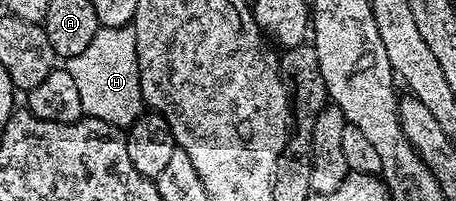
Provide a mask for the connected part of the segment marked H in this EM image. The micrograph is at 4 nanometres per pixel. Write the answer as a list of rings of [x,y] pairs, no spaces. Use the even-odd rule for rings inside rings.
[[[98,26],[95,37],[91,37],[91,45],[87,45],[83,53],[68,59],[67,69],[71,77],[75,77],[75,86],[79,88],[79,98],[88,118],[128,129],[143,114],[137,38],[133,26]]]

